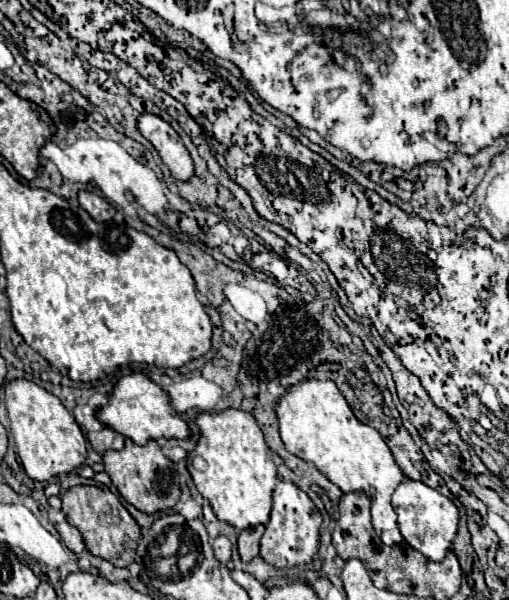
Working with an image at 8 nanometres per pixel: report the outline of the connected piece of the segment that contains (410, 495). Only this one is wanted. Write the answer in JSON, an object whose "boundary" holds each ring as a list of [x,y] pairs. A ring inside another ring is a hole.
{"boundary":[[[403,479],[399,487],[393,493],[393,509],[399,517],[399,529],[403,539],[417,551],[421,551],[425,557],[433,561],[441,561],[447,553],[447,549],[453,543],[453,537],[457,535],[459,525],[459,509],[451,499],[441,495],[437,489],[427,487],[423,481]]]}

